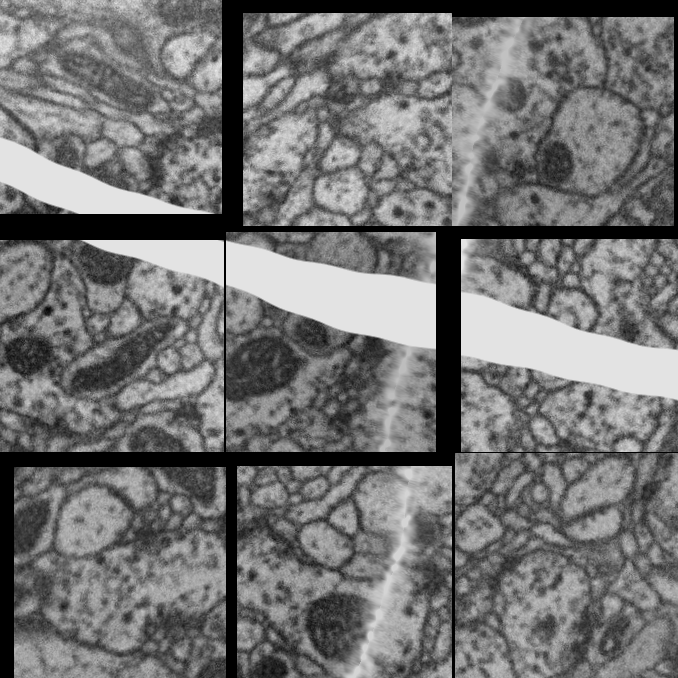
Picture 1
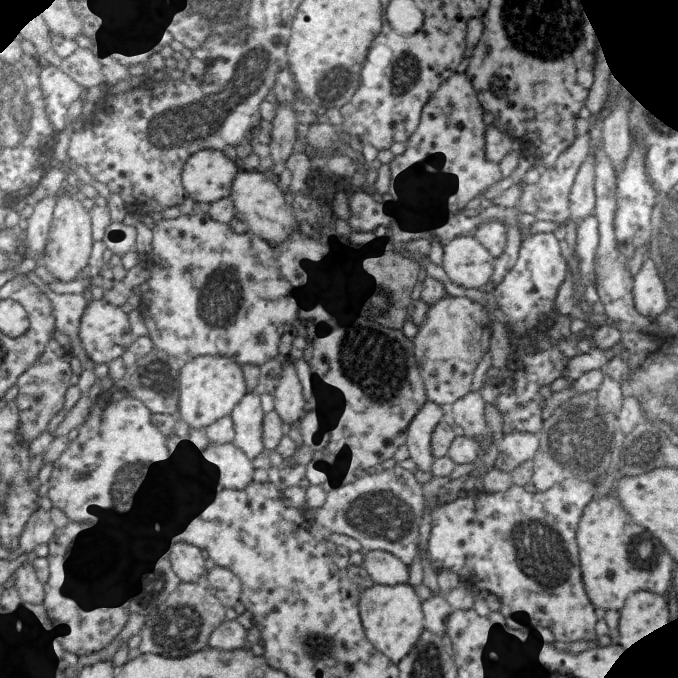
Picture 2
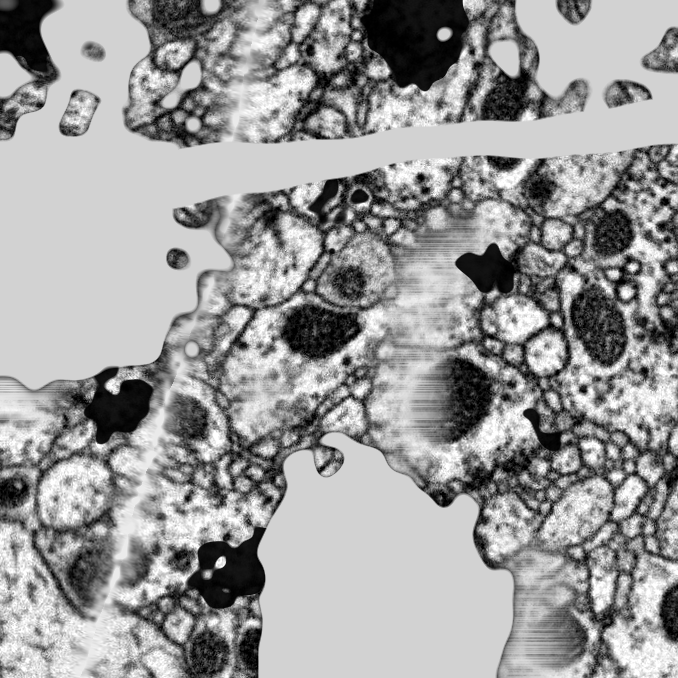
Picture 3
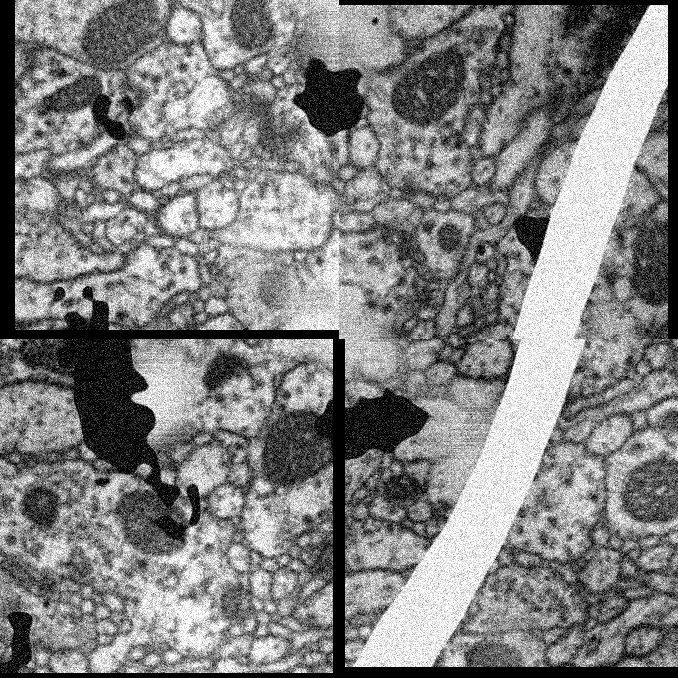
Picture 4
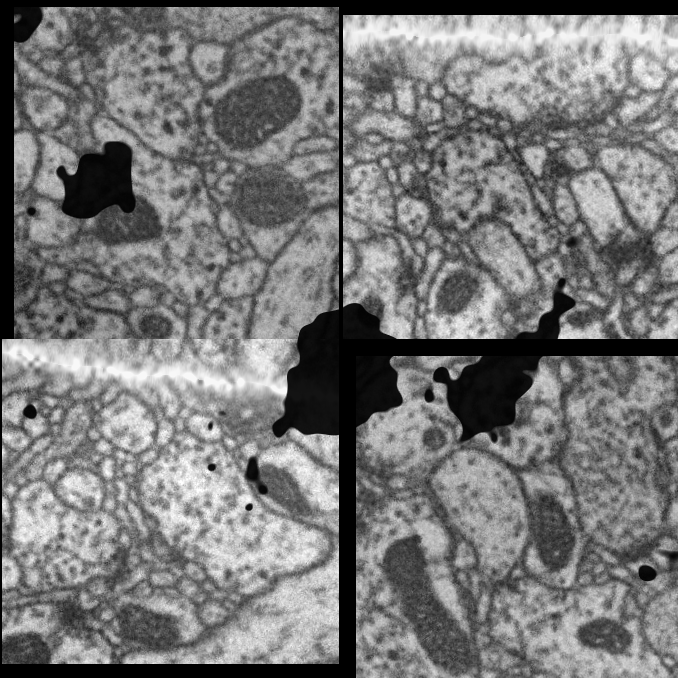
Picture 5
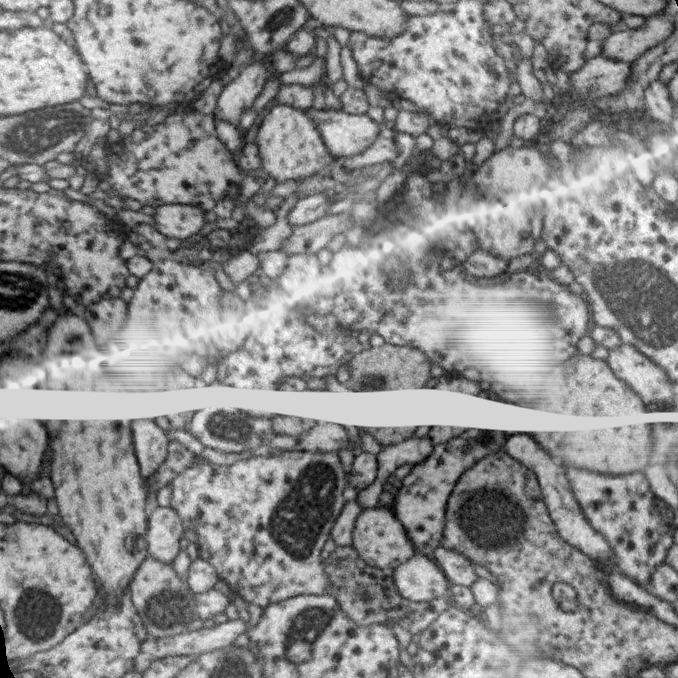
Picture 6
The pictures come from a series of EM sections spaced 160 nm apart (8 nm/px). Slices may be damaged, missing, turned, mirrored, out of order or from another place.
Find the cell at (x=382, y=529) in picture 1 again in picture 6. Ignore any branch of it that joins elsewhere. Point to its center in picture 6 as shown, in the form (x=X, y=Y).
(x=289, y=147)

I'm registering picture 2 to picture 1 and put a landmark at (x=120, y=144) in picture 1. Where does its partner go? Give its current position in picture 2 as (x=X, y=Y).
(x=609, y=403)

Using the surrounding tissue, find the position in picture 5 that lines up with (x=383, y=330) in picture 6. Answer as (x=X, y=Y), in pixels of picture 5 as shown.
(x=655, y=671)

